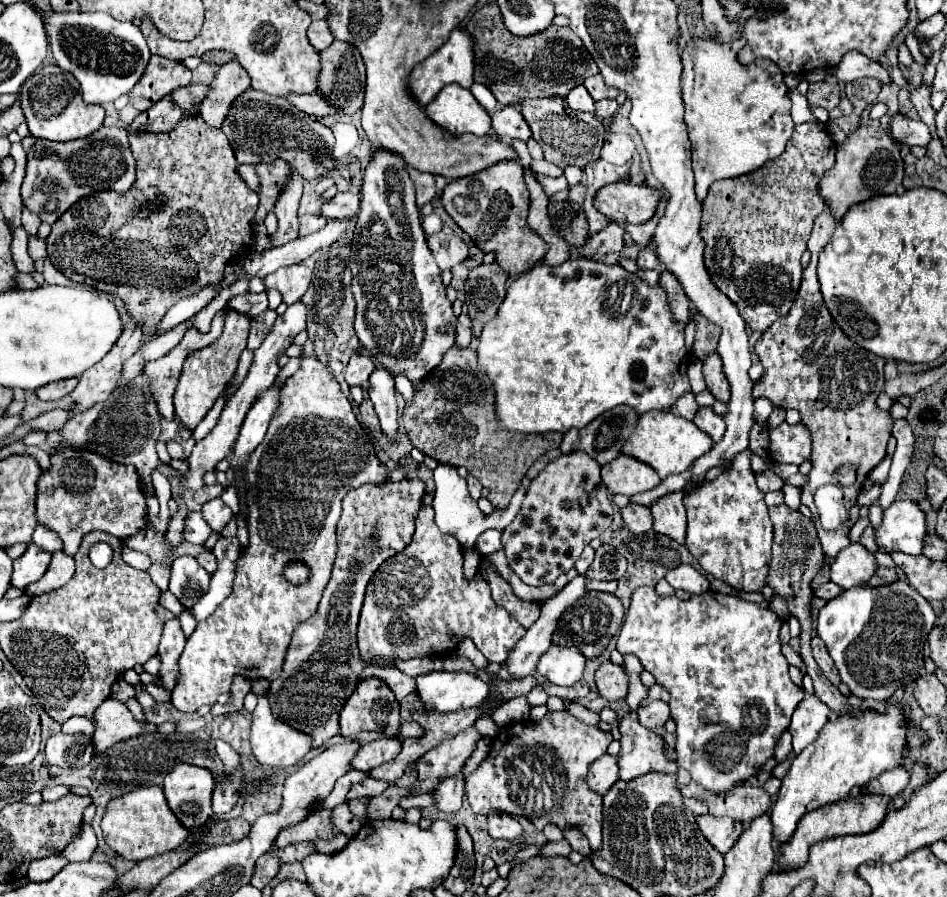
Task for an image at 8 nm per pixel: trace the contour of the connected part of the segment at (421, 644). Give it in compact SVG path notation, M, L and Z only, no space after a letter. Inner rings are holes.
M422 506L412 542L402 552L380 564L368 582L358 624L358 648L368 666L360 680L378 676L392 688L396 700L402 700L416 690L416 682L394 666L395 660L440 656L454 650L456 644L468 636L488 662L504 664L508 648L512 648L512 644L524 634L526 628L504 608L496 606L484 578L476 576L472 582L464 578L462 548L458 540L438 530L432 506ZM376 658L384 658L385 666L381 668L376 664Z

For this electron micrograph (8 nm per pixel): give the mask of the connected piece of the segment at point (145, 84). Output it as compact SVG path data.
M152 56L144 76L136 82L136 88L132 88L132 92L128 94L130 104L138 112L148 110L152 104L170 94L174 88L190 82L192 72L182 62L172 62L164 56Z

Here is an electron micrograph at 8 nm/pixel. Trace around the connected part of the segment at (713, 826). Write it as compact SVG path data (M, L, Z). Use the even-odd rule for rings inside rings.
M710 814L706 816L696 816L696 824L700 828L700 832L704 834L704 838L720 852L726 854L734 842L738 840L738 836L744 830L744 824L736 822L736 820L728 820L728 818L714 818Z

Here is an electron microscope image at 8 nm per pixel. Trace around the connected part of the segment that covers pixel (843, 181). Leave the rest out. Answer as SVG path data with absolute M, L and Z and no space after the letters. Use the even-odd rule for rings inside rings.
M860 126L852 132L836 152L836 164L820 180L820 194L840 220L852 204L864 202L874 196L894 194L904 178L904 160L900 156L900 146L884 128Z

